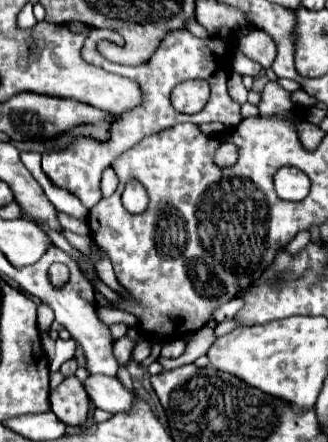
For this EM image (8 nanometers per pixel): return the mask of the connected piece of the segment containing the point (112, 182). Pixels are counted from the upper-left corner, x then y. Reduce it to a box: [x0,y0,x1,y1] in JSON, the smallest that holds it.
[101,167,119,197]

